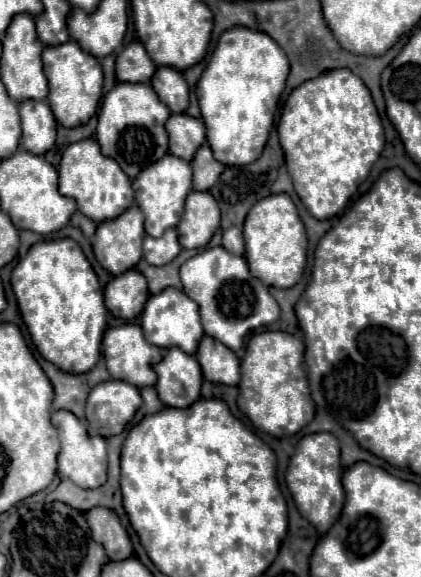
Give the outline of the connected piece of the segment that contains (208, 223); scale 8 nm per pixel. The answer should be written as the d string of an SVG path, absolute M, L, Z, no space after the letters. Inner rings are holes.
M191 192L187 196L183 220L177 226L183 248L203 248L215 234L221 222L219 204L209 192Z

